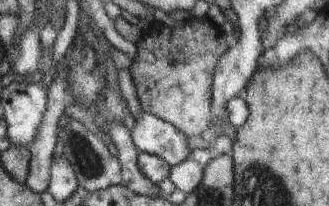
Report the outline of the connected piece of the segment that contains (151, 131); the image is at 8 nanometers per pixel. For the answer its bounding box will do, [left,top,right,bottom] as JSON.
[130,112,189,167]

